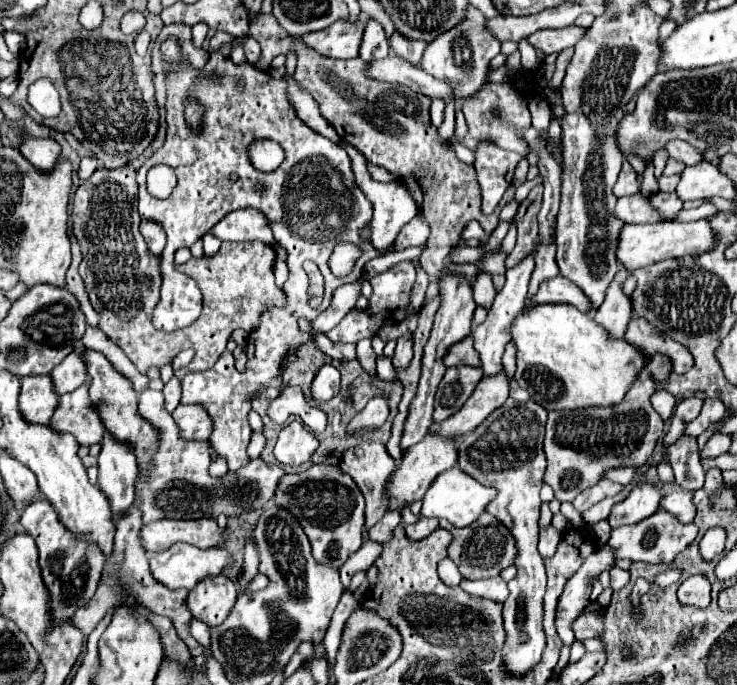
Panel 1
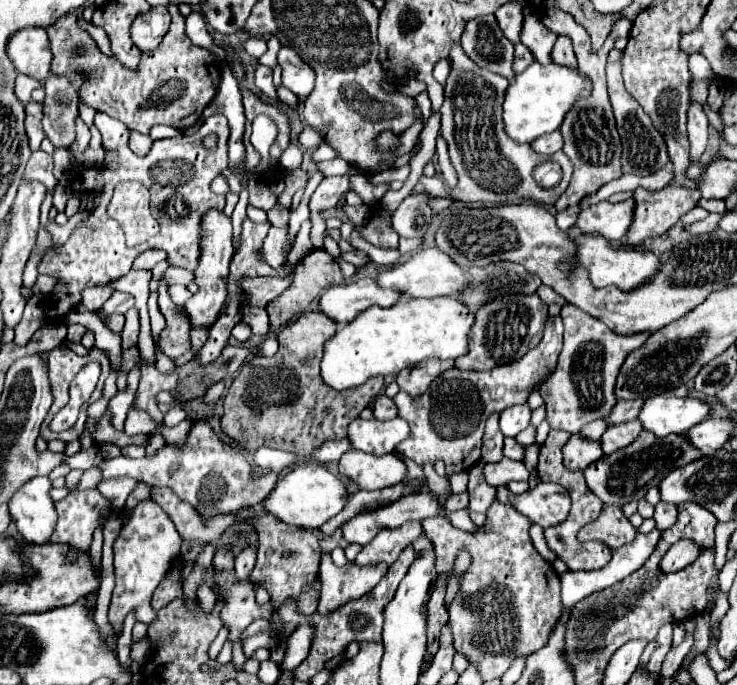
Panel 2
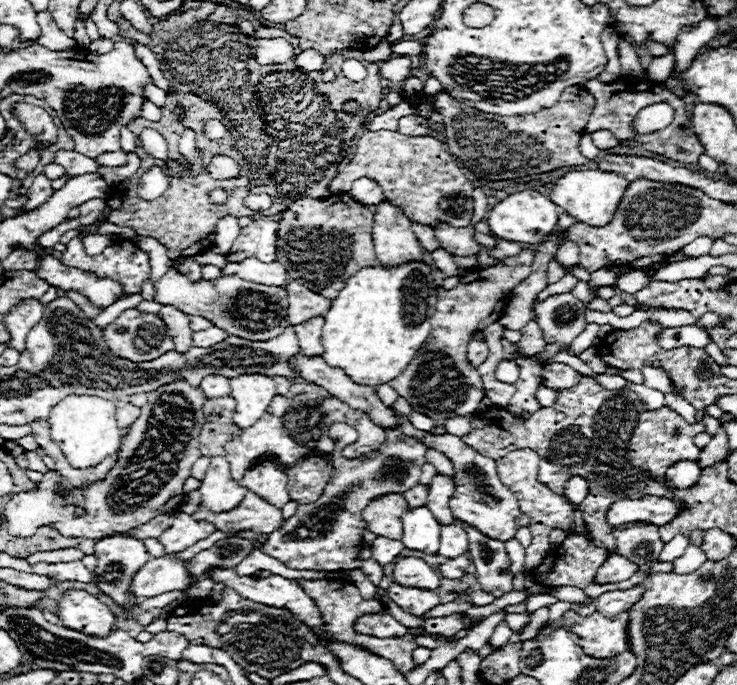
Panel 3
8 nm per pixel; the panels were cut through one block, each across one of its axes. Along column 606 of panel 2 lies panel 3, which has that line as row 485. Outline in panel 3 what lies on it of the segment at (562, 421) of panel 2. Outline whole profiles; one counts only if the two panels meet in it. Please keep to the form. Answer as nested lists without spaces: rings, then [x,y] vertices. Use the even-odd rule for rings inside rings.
[[[386,430],[386,442],[372,454],[366,454],[362,458],[348,460],[340,456],[338,452],[332,454],[334,458],[334,474],[330,480],[330,486],[326,486],[322,498],[314,504],[298,506],[296,514],[284,522],[282,528],[274,530],[274,534],[268,536],[266,544],[262,546],[262,552],[280,560],[288,568],[294,570],[354,570],[360,568],[362,560],[358,560],[358,554],[362,550],[362,532],[366,528],[366,522],[362,520],[362,510],[366,508],[366,502],[378,498],[378,494],[390,494],[390,492],[406,492],[410,486],[418,484],[420,468],[424,464],[424,454],[428,446],[416,438],[406,438],[400,430]]]

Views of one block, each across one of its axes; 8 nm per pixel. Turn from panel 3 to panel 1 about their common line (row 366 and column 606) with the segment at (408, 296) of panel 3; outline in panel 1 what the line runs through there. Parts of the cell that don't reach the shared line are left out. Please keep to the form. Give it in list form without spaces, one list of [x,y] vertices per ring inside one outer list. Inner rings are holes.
[[[538,304],[532,310],[522,310],[510,326],[510,336],[516,346],[518,364],[514,380],[520,388],[530,392],[534,402],[544,406],[546,410],[614,406],[624,398],[630,382],[634,382],[634,378],[638,378],[638,374],[646,366],[646,358],[636,346],[628,344],[626,340],[610,342],[610,338],[606,338],[606,330],[602,330],[602,326],[598,326],[590,314],[580,312],[570,304]]]

